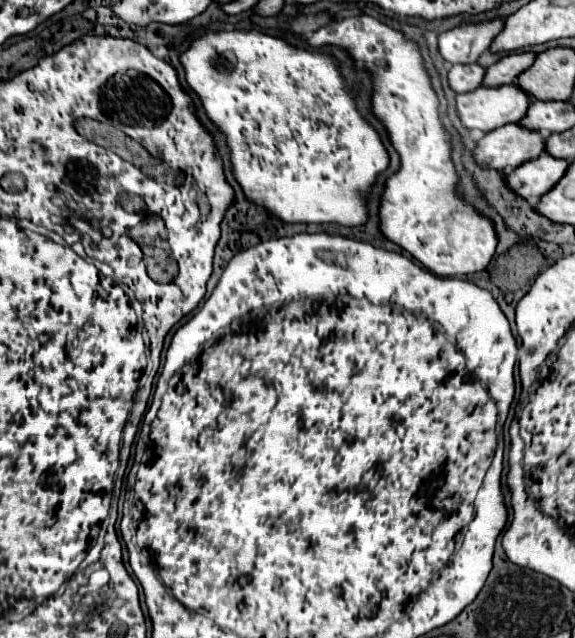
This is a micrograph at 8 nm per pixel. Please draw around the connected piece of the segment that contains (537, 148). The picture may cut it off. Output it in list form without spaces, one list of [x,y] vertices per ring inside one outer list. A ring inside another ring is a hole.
[[[506,124],[488,132],[476,146],[474,156],[482,168],[518,168],[520,164],[538,158],[546,150],[540,130],[520,124]]]

